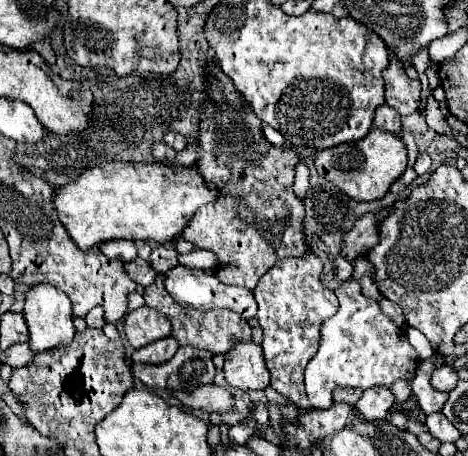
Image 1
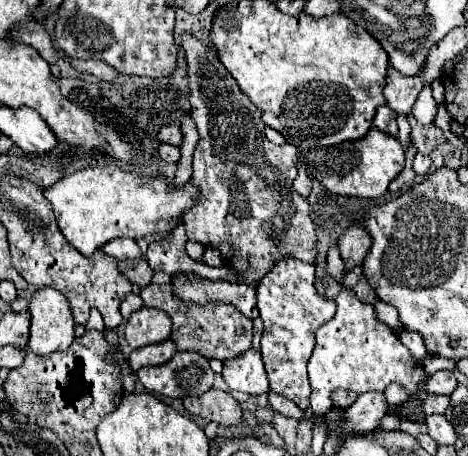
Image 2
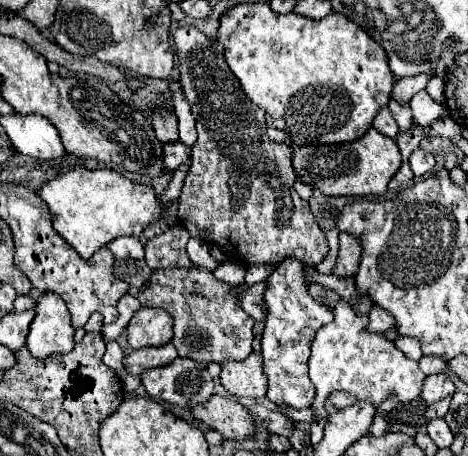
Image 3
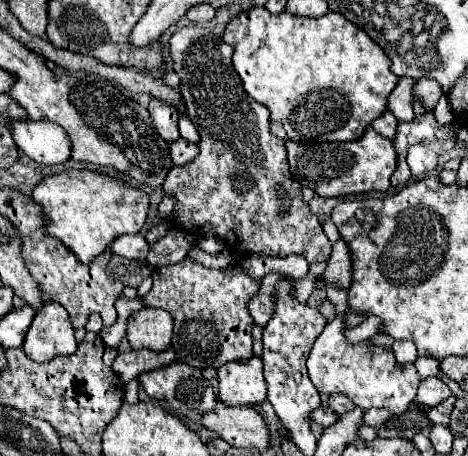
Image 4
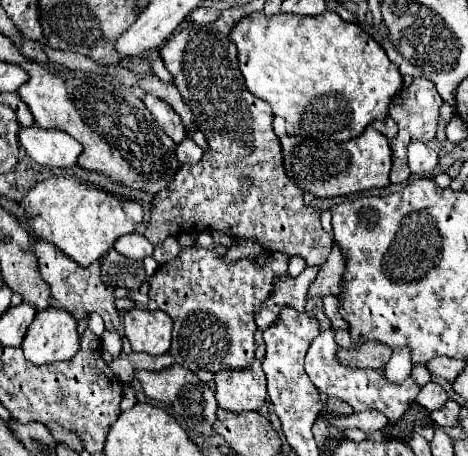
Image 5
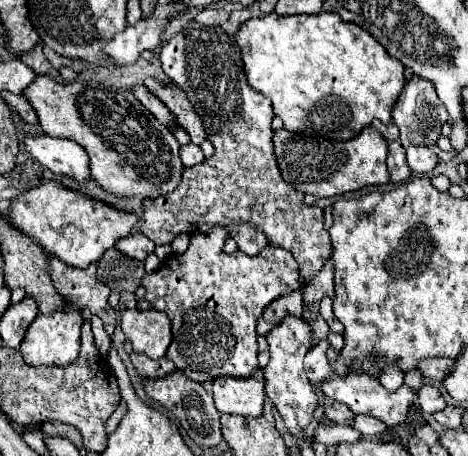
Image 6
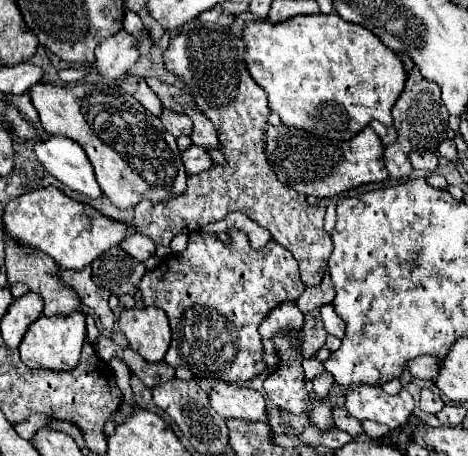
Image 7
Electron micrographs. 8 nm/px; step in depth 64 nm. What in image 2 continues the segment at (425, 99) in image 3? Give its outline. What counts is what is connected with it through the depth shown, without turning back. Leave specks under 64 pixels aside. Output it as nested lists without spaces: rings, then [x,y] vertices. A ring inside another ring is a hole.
[[[430,84],[424,86],[412,108],[412,114],[421,124],[432,124],[437,114],[438,104],[432,96]]]

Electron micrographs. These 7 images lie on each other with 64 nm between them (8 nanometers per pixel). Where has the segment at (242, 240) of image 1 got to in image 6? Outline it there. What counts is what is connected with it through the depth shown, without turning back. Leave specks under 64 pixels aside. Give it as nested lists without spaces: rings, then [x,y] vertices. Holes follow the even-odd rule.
[[[190,22],[184,30],[180,30],[172,40],[162,46],[160,62],[166,76],[178,88],[184,88],[184,92],[188,92],[188,100],[192,100],[196,114],[204,120],[208,140],[212,142],[216,152],[206,158],[204,164],[198,164],[196,168],[186,168],[182,172],[182,182],[174,192],[144,200],[144,220],[140,222],[140,232],[159,246],[172,242],[182,232],[194,234],[196,228],[208,222],[214,222],[218,226],[238,226],[250,222],[254,228],[264,232],[270,246],[292,252],[294,260],[300,264],[300,270],[304,270],[304,278],[312,280],[324,266],[324,262],[332,256],[330,234],[324,230],[322,224],[324,214],[322,208],[304,204],[304,194],[296,192],[296,188],[292,188],[292,184],[288,184],[280,176],[272,144],[272,104],[268,98],[248,86],[240,48],[234,36],[226,34],[220,26],[200,26],[196,22]]]

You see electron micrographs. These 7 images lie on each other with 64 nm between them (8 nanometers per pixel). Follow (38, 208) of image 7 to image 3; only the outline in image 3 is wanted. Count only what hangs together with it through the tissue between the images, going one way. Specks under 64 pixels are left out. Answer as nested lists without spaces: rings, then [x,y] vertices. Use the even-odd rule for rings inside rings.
[[[74,168],[46,182],[38,194],[50,208],[54,230],[84,260],[88,260],[96,250],[100,250],[118,236],[138,238],[166,212],[166,202],[156,196],[152,186],[134,182],[110,168]]]

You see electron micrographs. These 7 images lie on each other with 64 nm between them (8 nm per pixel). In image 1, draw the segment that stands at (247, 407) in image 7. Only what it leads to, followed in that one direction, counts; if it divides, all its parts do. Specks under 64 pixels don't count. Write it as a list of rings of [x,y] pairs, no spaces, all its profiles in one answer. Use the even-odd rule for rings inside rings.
[[[248,340],[234,344],[224,362],[226,382],[242,390],[262,390],[270,384],[270,372],[264,364],[260,344]]]

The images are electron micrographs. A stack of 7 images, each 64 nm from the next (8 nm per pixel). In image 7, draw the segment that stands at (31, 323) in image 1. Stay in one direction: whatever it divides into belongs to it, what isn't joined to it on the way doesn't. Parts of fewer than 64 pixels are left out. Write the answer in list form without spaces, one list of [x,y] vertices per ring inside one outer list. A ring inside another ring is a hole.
[[[72,312],[68,316],[46,318],[40,316],[26,332],[20,344],[22,362],[30,368],[50,368],[50,370],[72,370],[78,364],[80,350],[86,336],[86,324],[82,312]]]

